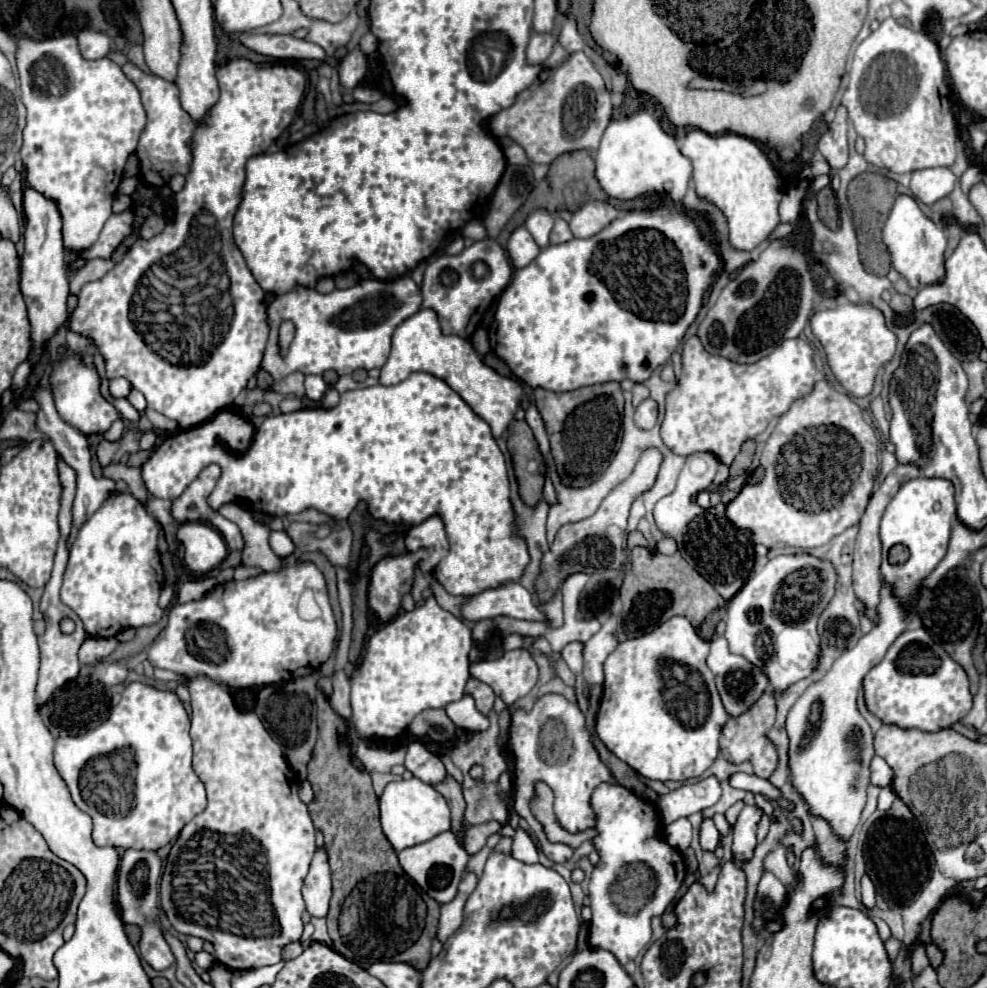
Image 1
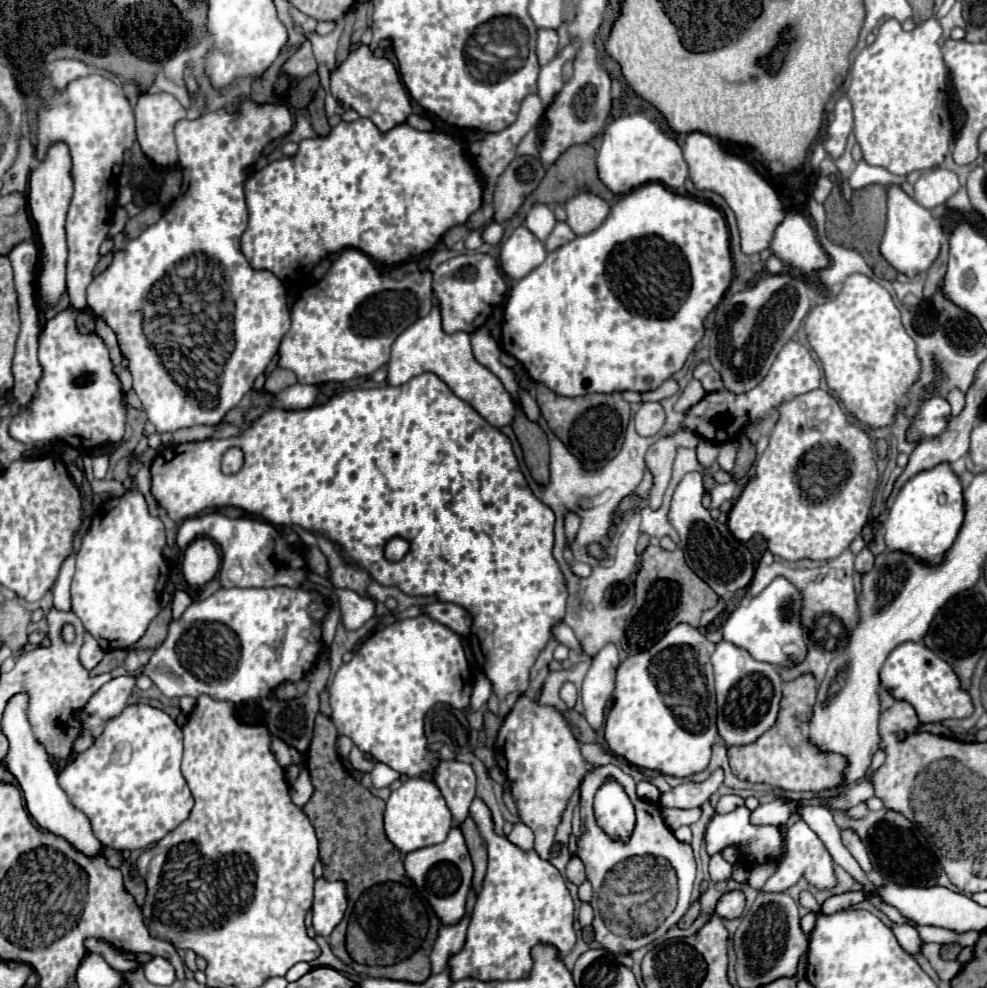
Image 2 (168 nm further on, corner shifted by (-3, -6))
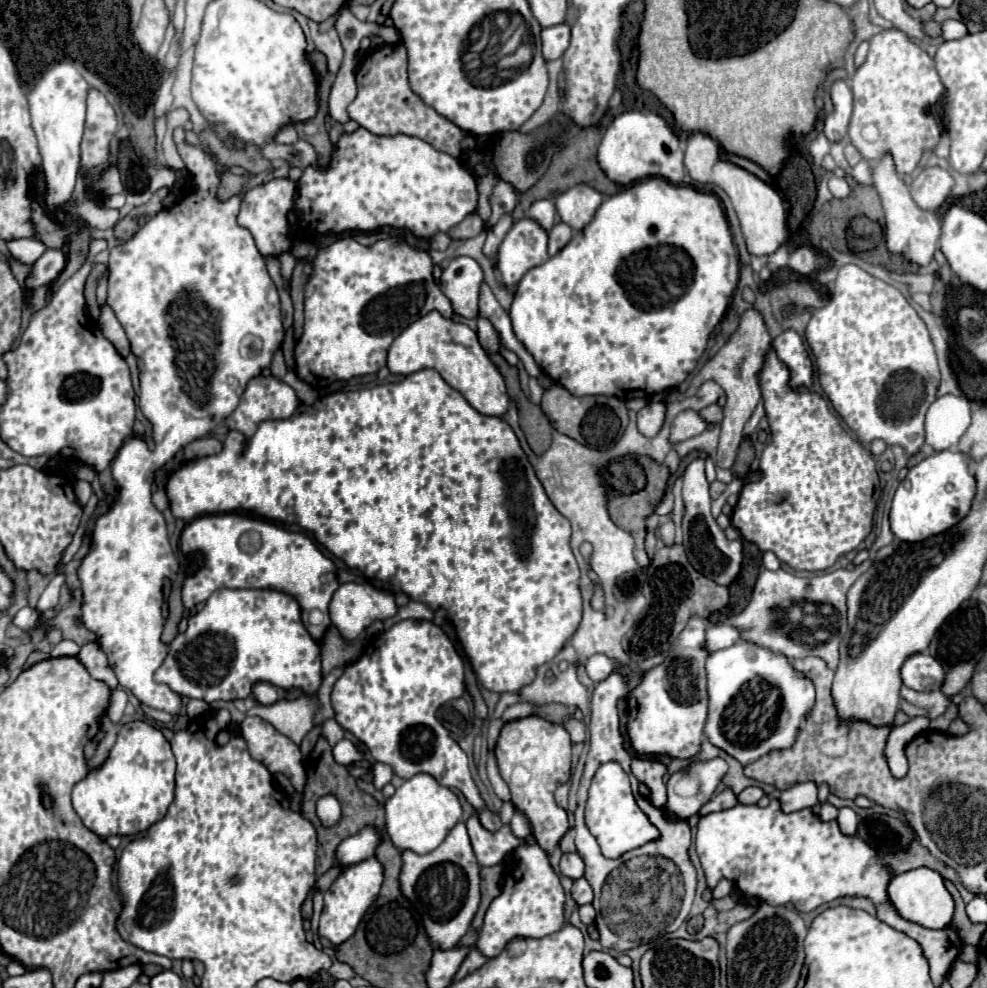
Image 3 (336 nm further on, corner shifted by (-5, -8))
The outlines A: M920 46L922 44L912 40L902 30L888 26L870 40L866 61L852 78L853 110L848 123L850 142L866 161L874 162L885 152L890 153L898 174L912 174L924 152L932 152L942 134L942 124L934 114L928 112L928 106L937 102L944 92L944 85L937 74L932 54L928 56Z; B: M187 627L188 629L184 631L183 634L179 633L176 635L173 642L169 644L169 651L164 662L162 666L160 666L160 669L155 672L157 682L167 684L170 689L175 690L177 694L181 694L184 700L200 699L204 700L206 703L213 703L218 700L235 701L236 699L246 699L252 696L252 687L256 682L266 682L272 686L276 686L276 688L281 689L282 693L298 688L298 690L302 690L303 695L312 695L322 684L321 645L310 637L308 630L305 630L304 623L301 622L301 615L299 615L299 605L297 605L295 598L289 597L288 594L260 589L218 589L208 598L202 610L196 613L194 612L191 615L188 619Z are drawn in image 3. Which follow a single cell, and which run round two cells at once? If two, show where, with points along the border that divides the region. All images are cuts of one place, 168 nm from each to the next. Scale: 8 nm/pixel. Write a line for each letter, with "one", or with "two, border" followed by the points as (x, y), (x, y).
A: one
B: one

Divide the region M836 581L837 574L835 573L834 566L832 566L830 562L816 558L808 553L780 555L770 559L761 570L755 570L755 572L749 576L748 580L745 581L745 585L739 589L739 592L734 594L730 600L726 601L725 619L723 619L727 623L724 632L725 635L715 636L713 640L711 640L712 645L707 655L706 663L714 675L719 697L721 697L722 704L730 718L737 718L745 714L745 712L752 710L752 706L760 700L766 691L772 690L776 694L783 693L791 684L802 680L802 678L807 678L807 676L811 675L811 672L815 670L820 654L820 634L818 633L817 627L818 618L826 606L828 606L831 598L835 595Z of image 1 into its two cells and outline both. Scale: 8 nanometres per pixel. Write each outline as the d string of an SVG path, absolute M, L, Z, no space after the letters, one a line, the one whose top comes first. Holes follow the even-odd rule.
M808 553L780 555L770 559L761 570L755 570L739 592L726 601L724 637L730 652L747 658L763 670L774 693L783 693L791 684L807 678L815 670L820 654L818 618L835 595L836 581L837 574L830 562Z
M723 635L715 636L711 643L710 652L706 658L707 666L714 675L719 697L721 697L727 714L730 718L737 718L752 710L752 706L760 700L763 694L771 690L768 676L752 662L748 662L747 658L730 652L727 640Z

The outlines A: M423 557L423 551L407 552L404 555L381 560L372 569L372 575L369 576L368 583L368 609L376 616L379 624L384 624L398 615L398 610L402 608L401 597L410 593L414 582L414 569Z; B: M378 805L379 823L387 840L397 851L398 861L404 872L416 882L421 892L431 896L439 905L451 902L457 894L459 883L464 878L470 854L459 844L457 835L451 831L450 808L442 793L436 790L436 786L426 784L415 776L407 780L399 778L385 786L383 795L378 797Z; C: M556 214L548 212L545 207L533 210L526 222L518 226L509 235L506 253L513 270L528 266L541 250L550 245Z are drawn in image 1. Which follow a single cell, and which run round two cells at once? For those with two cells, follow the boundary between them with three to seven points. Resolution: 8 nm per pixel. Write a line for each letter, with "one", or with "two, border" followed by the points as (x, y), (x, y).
A: one
B: two, border (450, 831), (441, 831), (427, 841), (404, 847), (398, 853)
C: two, border (524, 225), (531, 237), (541, 249)

